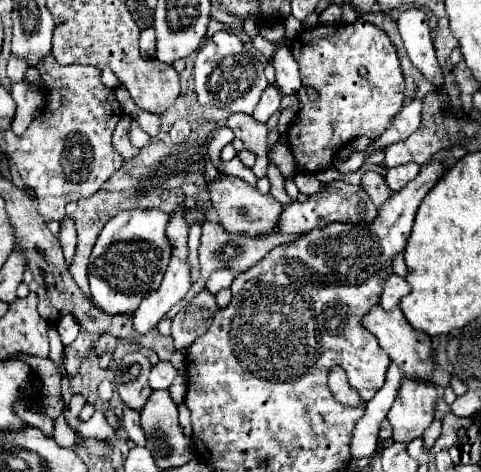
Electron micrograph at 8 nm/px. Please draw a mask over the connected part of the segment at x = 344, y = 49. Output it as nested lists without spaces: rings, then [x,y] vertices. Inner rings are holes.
[[[366,20],[316,26],[306,30],[306,34],[306,40],[302,34],[292,42],[292,54],[302,76],[302,88],[298,90],[302,108],[288,132],[288,146],[298,172],[318,172],[328,168],[338,148],[346,146],[352,138],[368,136],[374,140],[388,128],[394,114],[402,110],[404,76],[388,34]],[[360,66],[366,68],[366,76],[358,74]],[[306,86],[318,92],[316,102],[308,98]]]

